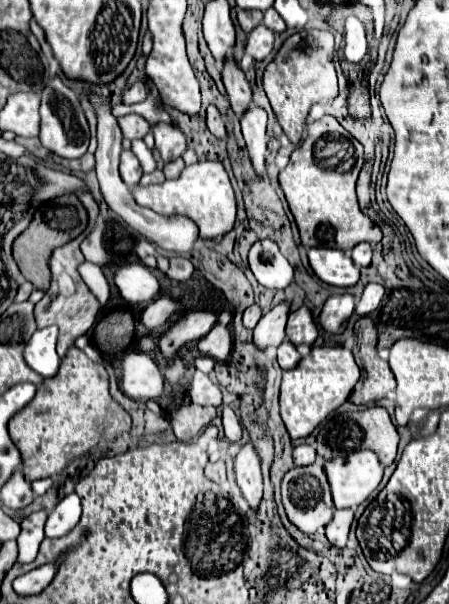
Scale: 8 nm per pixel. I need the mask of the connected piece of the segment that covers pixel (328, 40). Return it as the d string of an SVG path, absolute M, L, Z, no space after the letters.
M301 30L287 38L279 48L273 62L267 64L263 74L265 94L273 112L293 144L299 144L309 108L321 98L337 96L337 76L333 66L333 34L327 30Z

